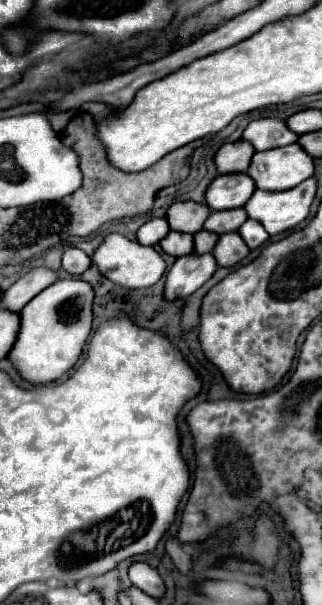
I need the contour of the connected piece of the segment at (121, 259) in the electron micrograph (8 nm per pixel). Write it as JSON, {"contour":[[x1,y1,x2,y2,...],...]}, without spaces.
{"contour":[[121,233,107,235,107,239,101,243,101,247,95,251,95,255,91,259,107,279,111,279,117,285,123,285,127,289,151,287,163,277,163,273,167,269,167,263,163,259,163,255,155,247,139,245,137,241,131,241]]}

